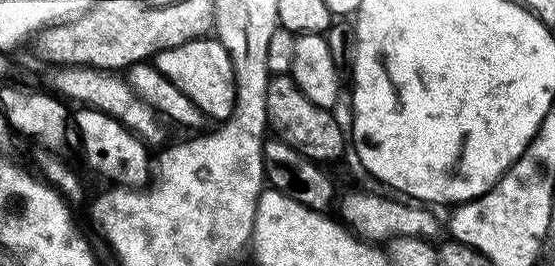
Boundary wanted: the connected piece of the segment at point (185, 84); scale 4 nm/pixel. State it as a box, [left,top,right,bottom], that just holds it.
[155,37,237,121]

